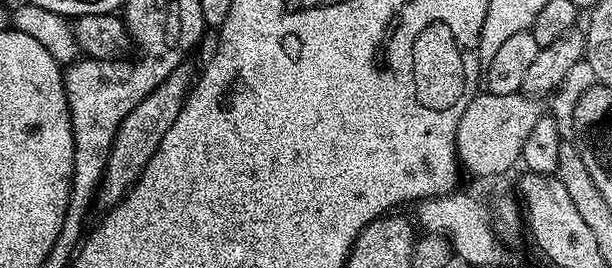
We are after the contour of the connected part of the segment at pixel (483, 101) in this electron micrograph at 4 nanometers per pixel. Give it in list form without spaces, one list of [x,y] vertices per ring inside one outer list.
[[[487,92],[477,93],[475,98],[466,104],[466,112],[462,112],[462,120],[458,120],[456,133],[456,156],[465,171],[468,170],[476,178],[492,178],[495,174],[504,174],[512,165],[521,161],[522,144],[526,144],[526,136],[530,136],[534,124],[545,117],[546,110],[539,106],[539,101],[526,100],[523,93],[498,96]]]

